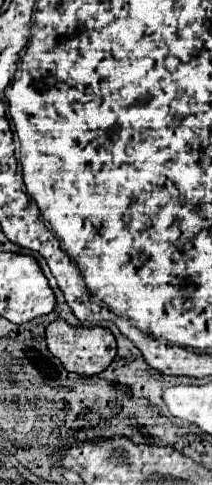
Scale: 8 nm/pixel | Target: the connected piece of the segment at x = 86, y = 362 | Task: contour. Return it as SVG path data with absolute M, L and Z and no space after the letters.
M55 320L47 326L47 348L49 352L61 360L65 370L77 372L81 376L95 376L103 372L115 358L115 336L107 328L85 328L85 326L69 326L65 320Z

